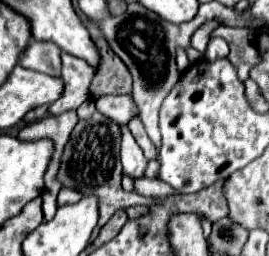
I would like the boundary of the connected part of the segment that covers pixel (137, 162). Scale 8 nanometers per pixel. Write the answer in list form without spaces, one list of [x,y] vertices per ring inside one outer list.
[[[126,124],[120,126],[120,132],[122,132],[122,142],[120,142],[120,158],[122,158],[122,166],[124,166],[124,172],[130,176],[130,178],[138,178],[144,174],[144,168],[146,168],[146,158],[142,154],[142,148],[138,148],[134,136],[130,136],[130,130]]]

